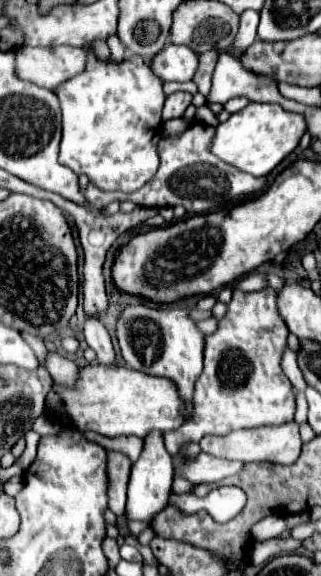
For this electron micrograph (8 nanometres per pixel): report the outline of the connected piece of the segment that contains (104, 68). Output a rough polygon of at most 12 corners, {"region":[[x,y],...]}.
{"region":[[142,57],[54,91],[60,163],[102,191],[158,171],[162,81]]}

